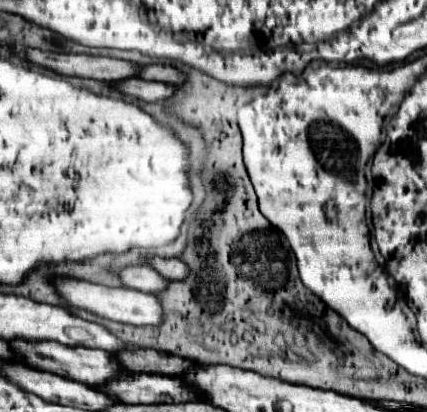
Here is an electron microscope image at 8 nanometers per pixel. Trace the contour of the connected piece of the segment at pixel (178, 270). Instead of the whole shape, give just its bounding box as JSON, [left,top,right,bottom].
[150,259,188,281]

